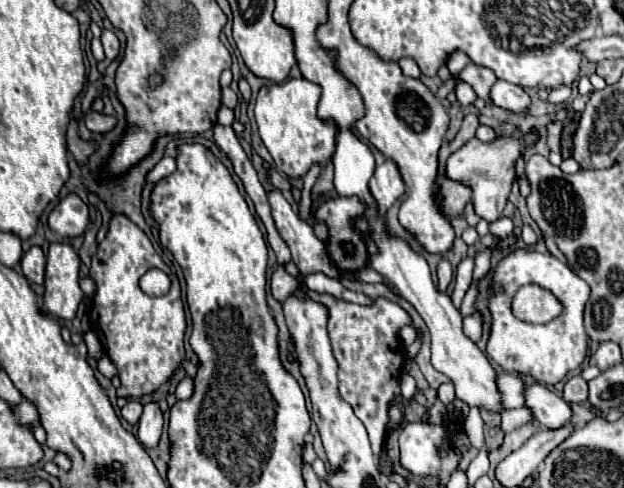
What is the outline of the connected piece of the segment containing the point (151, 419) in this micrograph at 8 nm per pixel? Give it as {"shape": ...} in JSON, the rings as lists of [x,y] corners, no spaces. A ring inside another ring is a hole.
{"shape":[[[150,402],[144,406],[144,412],[138,420],[138,440],[146,448],[156,448],[162,434],[162,412],[156,402]]]}

